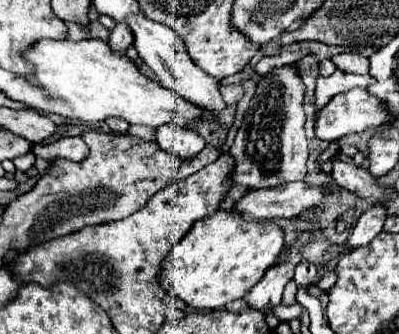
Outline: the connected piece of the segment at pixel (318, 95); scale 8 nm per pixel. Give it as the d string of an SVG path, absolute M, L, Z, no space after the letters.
M335 70L331 76L317 78L317 92L315 92L315 102L317 108L325 106L333 96L347 92L351 88L367 88L371 86L371 82L375 82L375 78L367 76L357 76L357 74L347 74L341 70Z

